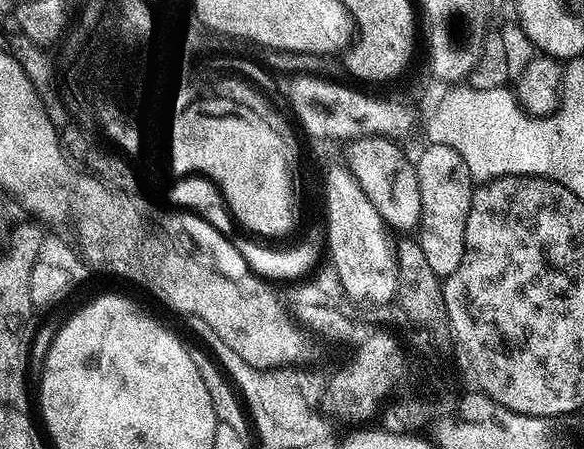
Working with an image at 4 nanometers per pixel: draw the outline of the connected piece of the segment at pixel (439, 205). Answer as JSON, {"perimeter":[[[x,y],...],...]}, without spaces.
{"perimeter":[[[431,143],[417,158],[417,170],[423,197],[423,259],[435,277],[446,277],[455,272],[457,265],[461,265],[461,257],[465,253],[465,221],[469,217],[473,190],[469,165],[465,165],[457,149]]]}

